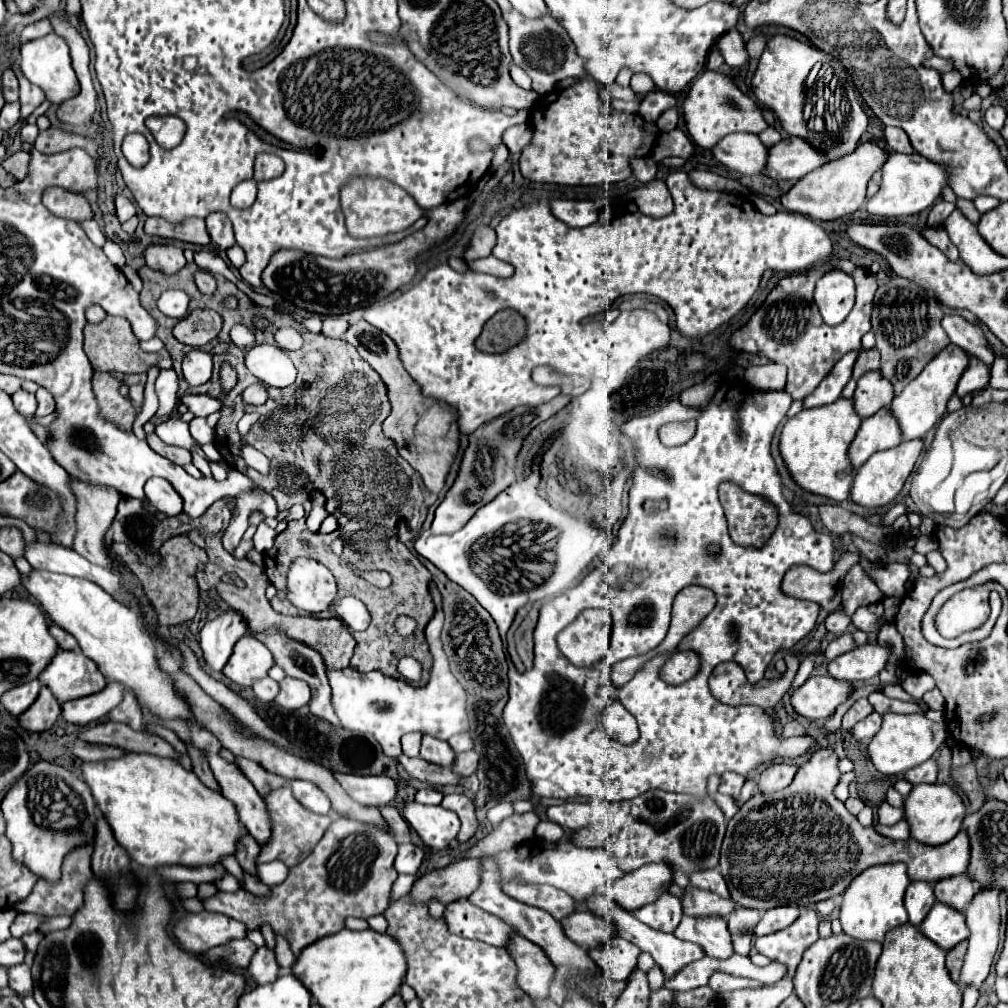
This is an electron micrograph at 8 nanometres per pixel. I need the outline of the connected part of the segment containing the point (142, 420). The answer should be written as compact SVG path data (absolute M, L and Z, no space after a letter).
M156 366L151 367L147 372L147 382L144 390L144 402L140 413L137 415L134 424L133 432L139 440L145 440L147 434L143 429L143 425L150 421L156 414L159 407L159 400L154 389L155 380L159 374L160 369Z

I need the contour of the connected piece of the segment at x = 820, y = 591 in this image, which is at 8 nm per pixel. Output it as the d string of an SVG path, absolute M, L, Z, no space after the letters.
M845 552L841 556L841 560L837 562L835 570L827 572L827 574L811 570L809 566L791 566L787 570L787 574L783 576L781 590L787 596L792 596L799 600L819 602L823 606L823 610L833 612L837 608L837 604L839 604L843 576L847 574L847 570L857 560L859 560L857 554Z

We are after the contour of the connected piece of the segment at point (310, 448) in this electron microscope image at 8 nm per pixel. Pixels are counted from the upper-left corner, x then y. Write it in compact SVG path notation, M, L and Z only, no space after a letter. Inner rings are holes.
M295 320L293 324L297 324L297 330L305 340L301 352L291 354L293 362L301 364L299 356L305 354L305 348L315 348L323 354L325 364L323 368L317 368L313 380L305 380L305 384L301 384L301 388L293 392L293 400L297 400L293 408L291 408L291 386L267 388L269 400L263 406L255 408L255 412L259 412L263 420L261 424L255 424L249 430L247 440L253 446L257 446L265 456L269 456L271 460L269 476L255 472L239 458L243 440L235 428L235 422L245 414L245 408L251 408L241 400L241 392L249 384L257 382L257 378L249 374L249 370L243 364L245 350L231 348L229 354L215 356L215 370L213 370L217 374L221 370L221 364L227 362L235 368L239 378L237 386L231 392L227 392L229 412L225 410L225 406L219 410L221 418L215 428L217 430L215 446L221 452L221 456L229 460L229 464L235 466L235 470L251 476L255 484L259 484L267 494L275 498L281 510L287 510L293 504L301 504L309 514L311 502L307 500L307 496L311 492L321 492L327 498L325 510L333 514L339 522L339 528L333 534L317 534L317 532L309 532L305 526L305 518L301 518L297 522L289 522L287 530L275 538L273 548L263 554L267 578L277 588L277 596L271 598L271 604L279 614L299 616L301 610L287 600L287 568L291 560L295 560L297 556L309 556L319 560L333 572L337 580L339 586L337 598L355 596L367 606L371 614L371 624L367 630L351 632L357 642L355 654L351 658L351 668L359 672L383 670L393 678L401 678L401 674L397 672L399 658L413 656L415 660L421 660L423 676L417 682L417 686L423 686L429 680L429 670L433 664L429 644L423 632L427 622L435 614L433 600L429 600L429 592L427 592L431 574L399 540L399 524L405 524L409 530L417 532L425 522L427 508L435 504L437 494L431 494L425 488L421 476L409 466L409 462L401 458L395 444L383 434L381 424L389 416L391 404L387 398L387 388L379 378L379 374L347 342L327 338L323 334L311 334ZM285 436L287 438L297 436L297 442L289 442L289 444L279 442ZM415 488L417 488L417 504L415 504ZM339 534L345 536L345 552L341 556L333 554L329 548L331 538ZM303 542L309 542L311 546L307 548ZM347 562L357 564L361 570L385 570L389 572L393 582L385 590L365 582L363 578L349 582L349 568L345 566ZM399 614L407 614L417 620L417 630L413 638L403 638L395 632L393 622Z

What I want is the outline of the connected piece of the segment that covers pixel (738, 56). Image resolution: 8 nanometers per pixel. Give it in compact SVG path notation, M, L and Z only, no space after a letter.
M731 28L729 32L725 32L715 46L721 52L725 64L731 66L731 68L733 66L741 66L741 64L745 64L745 60L749 60L749 54L745 50L743 38L741 38L741 34L735 28Z

